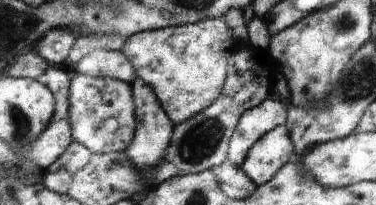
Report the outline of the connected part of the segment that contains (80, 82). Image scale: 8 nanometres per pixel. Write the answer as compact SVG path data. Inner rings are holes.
M70 71L69 92L70 126L73 127L73 142L78 142L96 153L125 152L132 144L137 130L136 104L131 84L111 78L92 78L82 73Z

